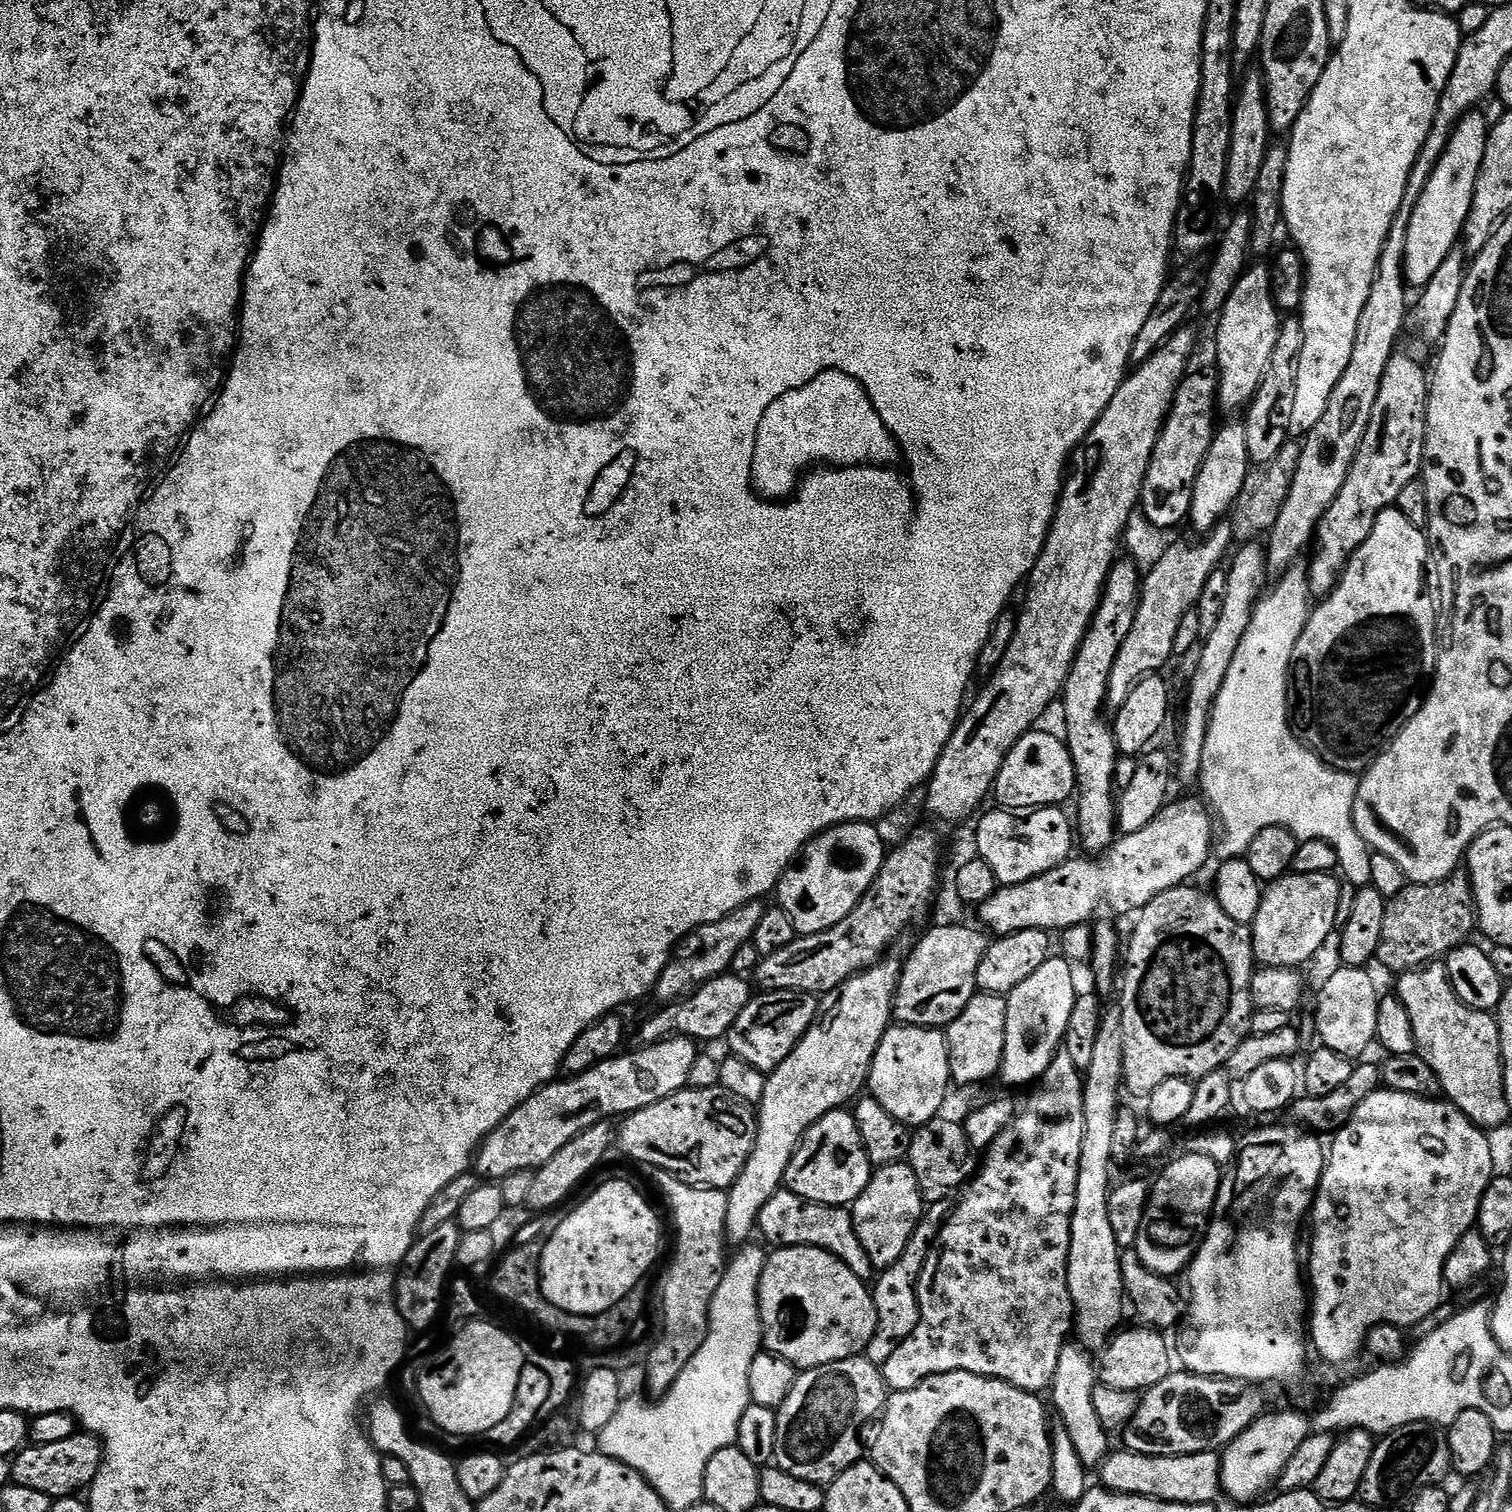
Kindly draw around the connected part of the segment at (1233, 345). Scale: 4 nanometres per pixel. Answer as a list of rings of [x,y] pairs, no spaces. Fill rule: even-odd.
[[[1255,266],[1249,267],[1238,278],[1238,282],[1234,286],[1234,290],[1230,290],[1230,298],[1226,298],[1226,306],[1221,312],[1218,313],[1218,321],[1220,325],[1216,328],[1216,364],[1220,367],[1218,371],[1218,404],[1221,409],[1224,408],[1228,412],[1232,412],[1235,408],[1240,410],[1247,409],[1248,405],[1252,403],[1252,399],[1256,396],[1256,392],[1260,389],[1260,383],[1262,378],[1266,374],[1266,366],[1270,366],[1270,354],[1274,354],[1274,342],[1278,342],[1278,330],[1280,329],[1280,322],[1282,316],[1276,307],[1276,303],[1272,298],[1272,287],[1270,286],[1270,271],[1267,267],[1255,268]]]

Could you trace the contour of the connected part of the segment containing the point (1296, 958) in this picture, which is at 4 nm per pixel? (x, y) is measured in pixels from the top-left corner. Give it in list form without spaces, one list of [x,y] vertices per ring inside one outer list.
[[[1292,872],[1279,876],[1271,881],[1260,893],[1260,905],[1257,914],[1252,919],[1250,931],[1252,933],[1252,955],[1261,965],[1270,968],[1295,968],[1299,969],[1300,964],[1312,960],[1316,951],[1328,940],[1328,935],[1333,935],[1335,914],[1338,909],[1338,898],[1341,881],[1331,872],[1326,874],[1298,874]]]

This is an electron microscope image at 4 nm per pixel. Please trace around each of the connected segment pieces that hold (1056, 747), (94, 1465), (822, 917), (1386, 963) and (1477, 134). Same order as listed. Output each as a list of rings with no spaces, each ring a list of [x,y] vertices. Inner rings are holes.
[[[1033,730],[1031,732],[1027,732],[1024,737],[1021,738],[1017,742],[1017,744],[1012,747],[1010,750],[1010,754],[1004,760],[1004,765],[1002,766],[1002,770],[999,774],[996,775],[996,783],[994,785],[994,800],[996,796],[996,800],[1001,809],[1004,810],[1035,810],[1038,808],[1046,808],[1049,806],[1060,806],[1065,802],[1063,800],[1071,801],[1073,799],[1074,793],[1076,790],[1076,775],[1074,774],[1074,762],[1070,758],[1070,754],[1068,753],[1067,743],[1063,739],[1060,740],[1056,736],[1051,736],[1048,732],[1039,732],[1039,730]]]
[[[83,1430],[66,1438],[66,1442],[53,1442],[46,1446],[29,1443],[21,1448],[12,1460],[12,1483],[18,1486],[31,1486],[33,1490],[42,1490],[42,1494],[53,1498],[76,1496],[91,1485],[103,1457],[103,1444],[97,1437]]]
[[[863,820],[835,824],[816,835],[781,874],[774,896],[780,899],[777,900],[779,908],[794,922],[796,933],[809,936],[830,930],[830,926],[842,922],[858,906],[874,878],[878,878],[886,855],[884,840],[876,828],[879,827],[875,823]]]
[[[1457,870],[1445,880],[1433,884],[1409,883],[1405,888],[1386,903],[1386,918],[1382,918],[1382,942],[1378,942],[1376,960],[1393,974],[1412,972],[1447,957],[1449,952],[1459,948],[1469,939],[1468,936],[1477,927],[1478,921],[1472,902],[1472,882],[1464,870]]]
[[[1473,110],[1456,123],[1456,128],[1452,132],[1452,137],[1448,139],[1444,153],[1438,162],[1436,169],[1432,172],[1432,177],[1426,182],[1426,190],[1422,190],[1422,198],[1418,198],[1418,206],[1410,218],[1410,226],[1406,234],[1406,246],[1404,247],[1404,263],[1402,265],[1402,275],[1409,285],[1412,284],[1416,290],[1423,290],[1434,278],[1438,271],[1438,266],[1450,254],[1452,248],[1457,247],[1461,239],[1464,223],[1470,214],[1470,202],[1474,198],[1474,182],[1478,178],[1478,170],[1482,166],[1482,154],[1486,154],[1486,142],[1488,141],[1488,130],[1490,125],[1484,120],[1484,113],[1480,110]]]

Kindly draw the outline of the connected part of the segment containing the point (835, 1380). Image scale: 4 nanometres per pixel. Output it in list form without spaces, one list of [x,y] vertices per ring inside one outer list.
[[[864,1354],[851,1356],[842,1362],[830,1362],[826,1366],[803,1369],[797,1375],[790,1394],[786,1394],[786,1402],[775,1409],[775,1467],[786,1470],[786,1474],[794,1474],[794,1478],[802,1478],[802,1482],[821,1486],[833,1484],[850,1466],[861,1463],[860,1431],[864,1424],[872,1419],[873,1423],[883,1413],[889,1395],[890,1389],[884,1382],[883,1371],[871,1364]]]

